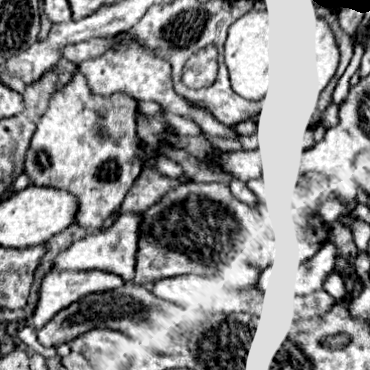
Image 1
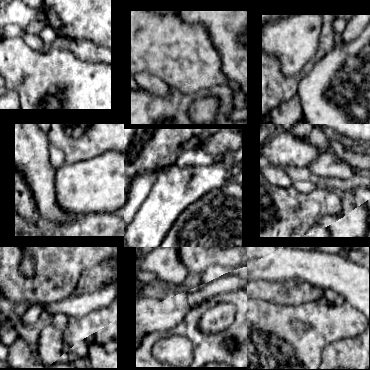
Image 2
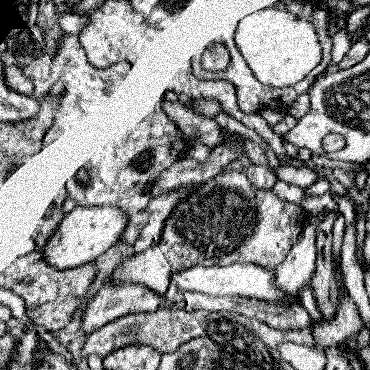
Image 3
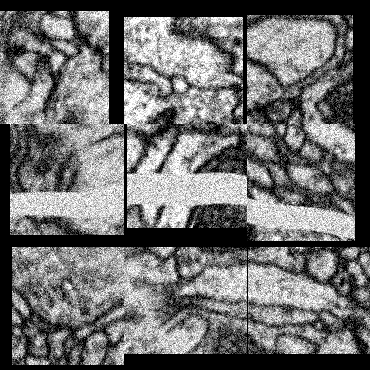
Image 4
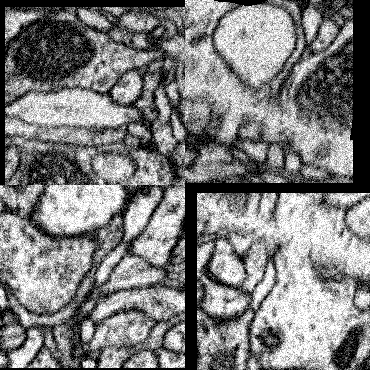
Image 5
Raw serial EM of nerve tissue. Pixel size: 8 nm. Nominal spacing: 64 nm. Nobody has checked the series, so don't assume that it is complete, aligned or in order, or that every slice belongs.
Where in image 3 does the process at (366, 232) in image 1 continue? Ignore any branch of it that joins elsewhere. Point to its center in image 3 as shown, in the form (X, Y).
(339, 229)

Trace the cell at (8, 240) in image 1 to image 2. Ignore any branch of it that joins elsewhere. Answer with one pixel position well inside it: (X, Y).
(111, 181)

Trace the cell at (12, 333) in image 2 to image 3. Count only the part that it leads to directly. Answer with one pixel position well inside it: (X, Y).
(5, 347)

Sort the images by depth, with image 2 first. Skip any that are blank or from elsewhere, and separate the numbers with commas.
2, 4, 5, 3, 1

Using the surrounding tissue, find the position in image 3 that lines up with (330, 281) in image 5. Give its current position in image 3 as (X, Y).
(107, 64)

